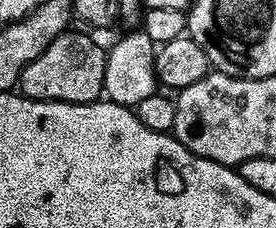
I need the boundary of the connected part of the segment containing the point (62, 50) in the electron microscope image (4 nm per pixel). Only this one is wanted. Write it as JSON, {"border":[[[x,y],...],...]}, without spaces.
{"border":[[[62,32],[19,76],[18,91],[30,100],[56,100],[66,104],[88,104],[103,96],[107,52],[83,32]]]}

